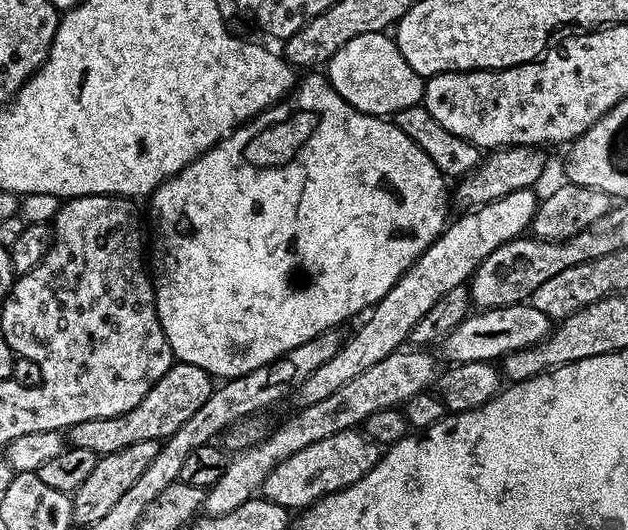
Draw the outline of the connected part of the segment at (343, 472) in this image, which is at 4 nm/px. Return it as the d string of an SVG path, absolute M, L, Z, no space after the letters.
M361 429L336 432L336 436L316 440L316 444L308 444L308 448L300 448L300 452L276 464L264 480L260 494L291 512L301 512L324 496L356 484L377 464L379 457L380 448Z

